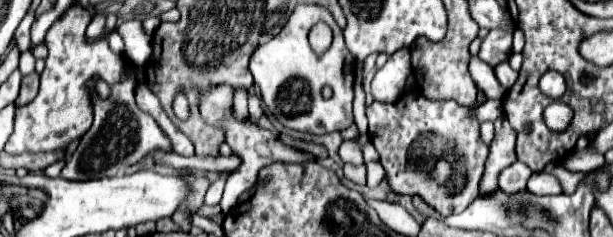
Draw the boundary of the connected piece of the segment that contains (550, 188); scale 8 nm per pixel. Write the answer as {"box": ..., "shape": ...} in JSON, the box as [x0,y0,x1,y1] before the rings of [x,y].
{"box":[526,172,562,196],"shape":[[[538,172],[530,176],[526,190],[534,196],[554,196],[554,194],[562,194],[562,184],[552,174]]]}

